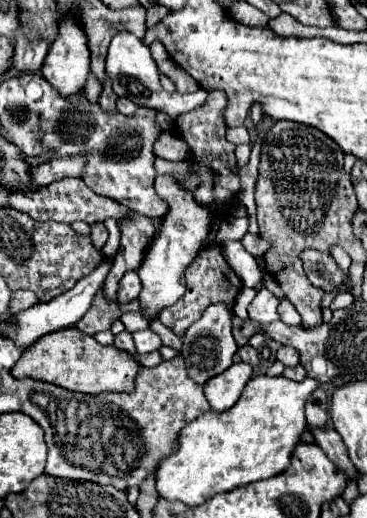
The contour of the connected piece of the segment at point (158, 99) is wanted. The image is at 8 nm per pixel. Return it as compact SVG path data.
M120 31L120 33L114 35L114 39L112 39L110 47L108 47L106 75L108 75L108 79L112 83L112 89L114 89L114 93L118 97L128 97L136 105L150 107L150 109L156 109L156 111L164 111L172 119L178 117L184 111L200 107L206 101L208 93L210 93L210 91L206 91L202 87L198 87L198 91L186 93L186 95L164 91L162 85L160 85L160 81L158 81L158 67L156 67L156 61L152 59L150 49L144 45L142 39L138 39L136 35L132 35L128 31Z

